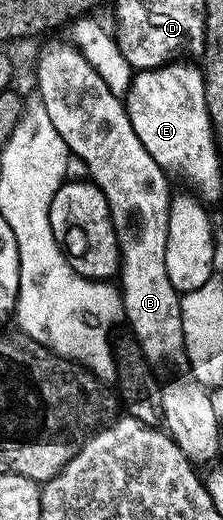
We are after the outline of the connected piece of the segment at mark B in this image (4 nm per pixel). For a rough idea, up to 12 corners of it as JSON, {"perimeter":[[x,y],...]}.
{"perimeter":[[76,45],[37,89],[107,199],[121,307],[151,363],[185,351],[167,279],[171,192]]}

